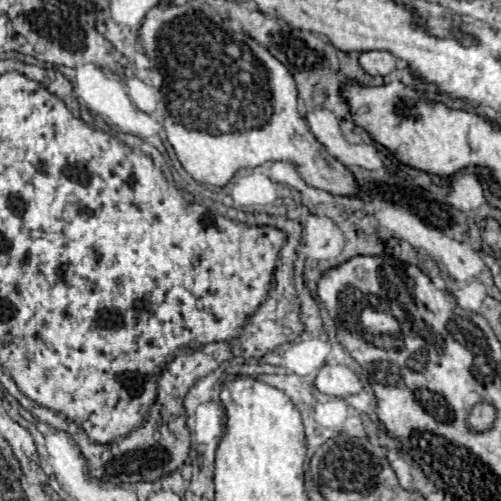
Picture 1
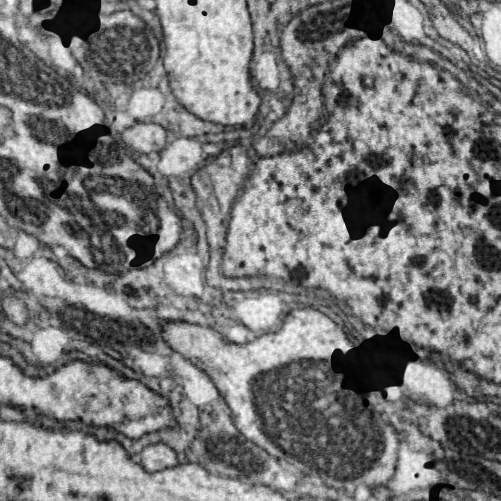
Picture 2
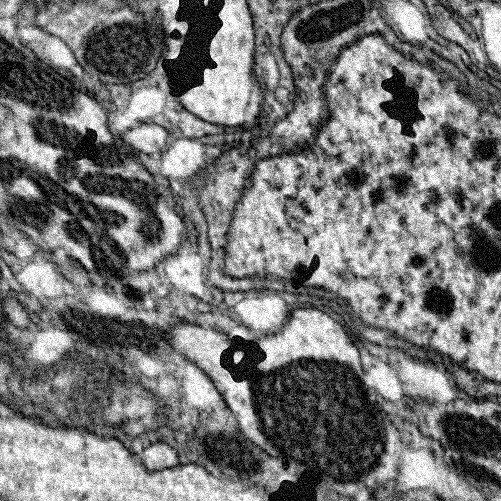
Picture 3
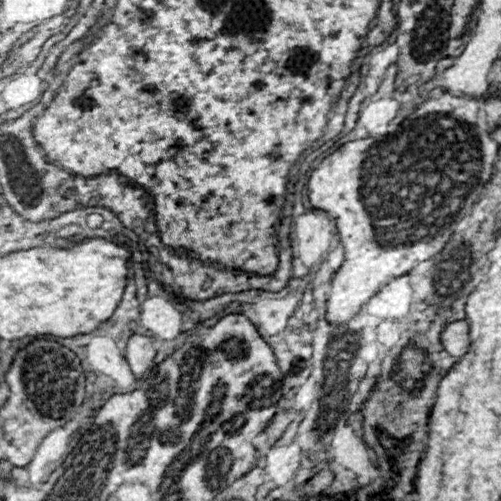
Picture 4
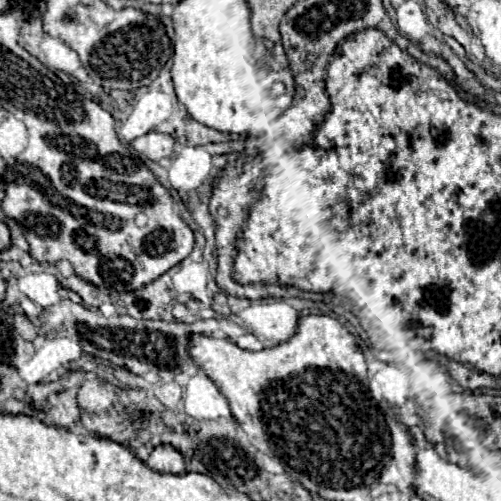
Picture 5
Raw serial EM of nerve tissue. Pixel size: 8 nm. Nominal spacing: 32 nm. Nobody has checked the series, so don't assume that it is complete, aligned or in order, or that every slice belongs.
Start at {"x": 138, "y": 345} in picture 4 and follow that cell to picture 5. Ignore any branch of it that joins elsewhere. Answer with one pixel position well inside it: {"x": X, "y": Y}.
{"x": 156, "y": 146}

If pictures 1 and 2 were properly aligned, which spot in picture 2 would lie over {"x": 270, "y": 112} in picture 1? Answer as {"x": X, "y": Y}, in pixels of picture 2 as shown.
{"x": 254, "y": 390}

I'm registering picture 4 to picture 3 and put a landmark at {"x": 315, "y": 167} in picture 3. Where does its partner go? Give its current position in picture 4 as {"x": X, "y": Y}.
{"x": 166, "y": 187}

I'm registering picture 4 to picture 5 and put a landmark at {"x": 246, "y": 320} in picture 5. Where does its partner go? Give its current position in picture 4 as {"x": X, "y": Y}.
{"x": 314, "y": 258}

